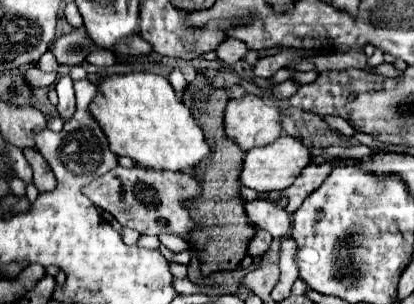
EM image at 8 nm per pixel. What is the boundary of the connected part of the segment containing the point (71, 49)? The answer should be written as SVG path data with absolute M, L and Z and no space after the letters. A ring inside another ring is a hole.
M79 28L79 30L73 30L71 34L59 36L51 52L55 54L59 64L79 64L85 60L89 52L89 44L91 44L91 38L85 34L85 28Z

